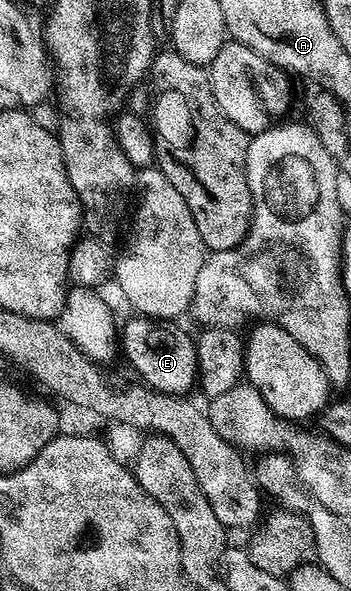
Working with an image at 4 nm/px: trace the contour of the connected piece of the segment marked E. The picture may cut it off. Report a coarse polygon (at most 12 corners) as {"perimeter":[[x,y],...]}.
{"perimeter":[[140,314],[119,348],[154,392],[198,383],[197,346],[180,323]]}

